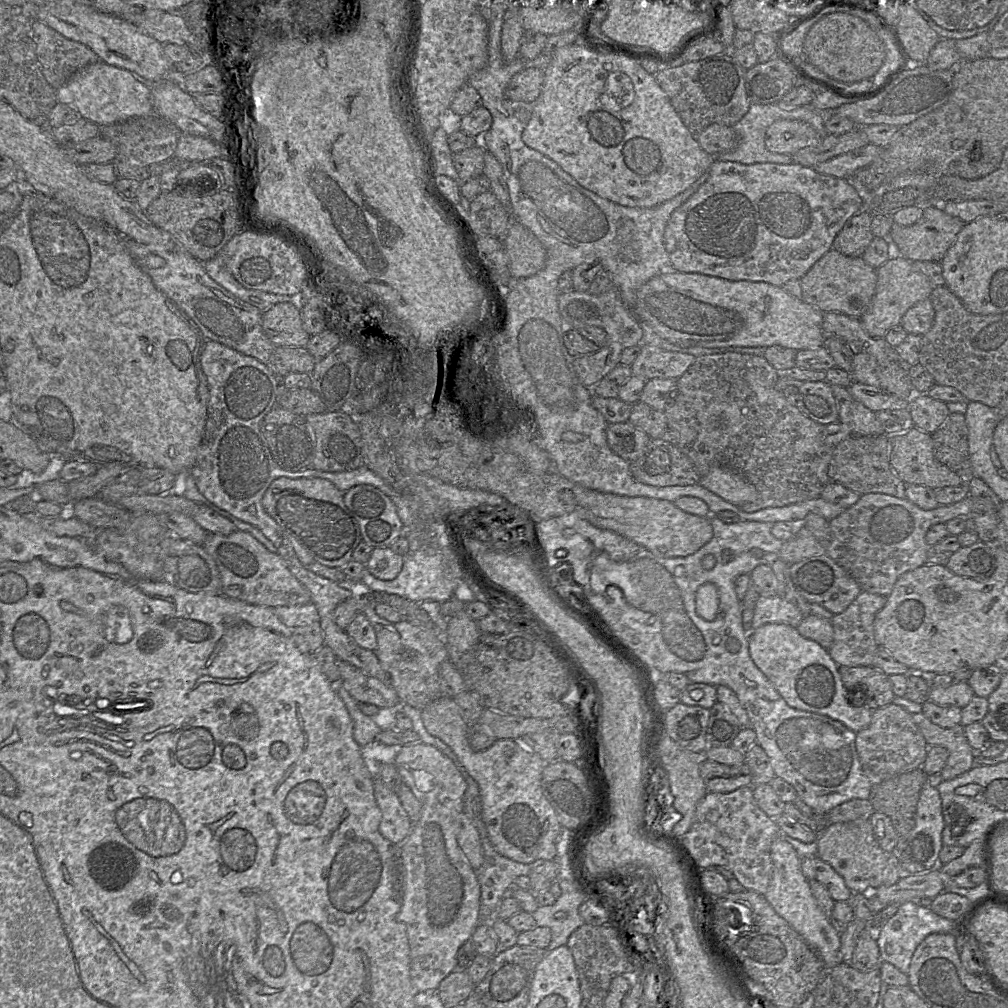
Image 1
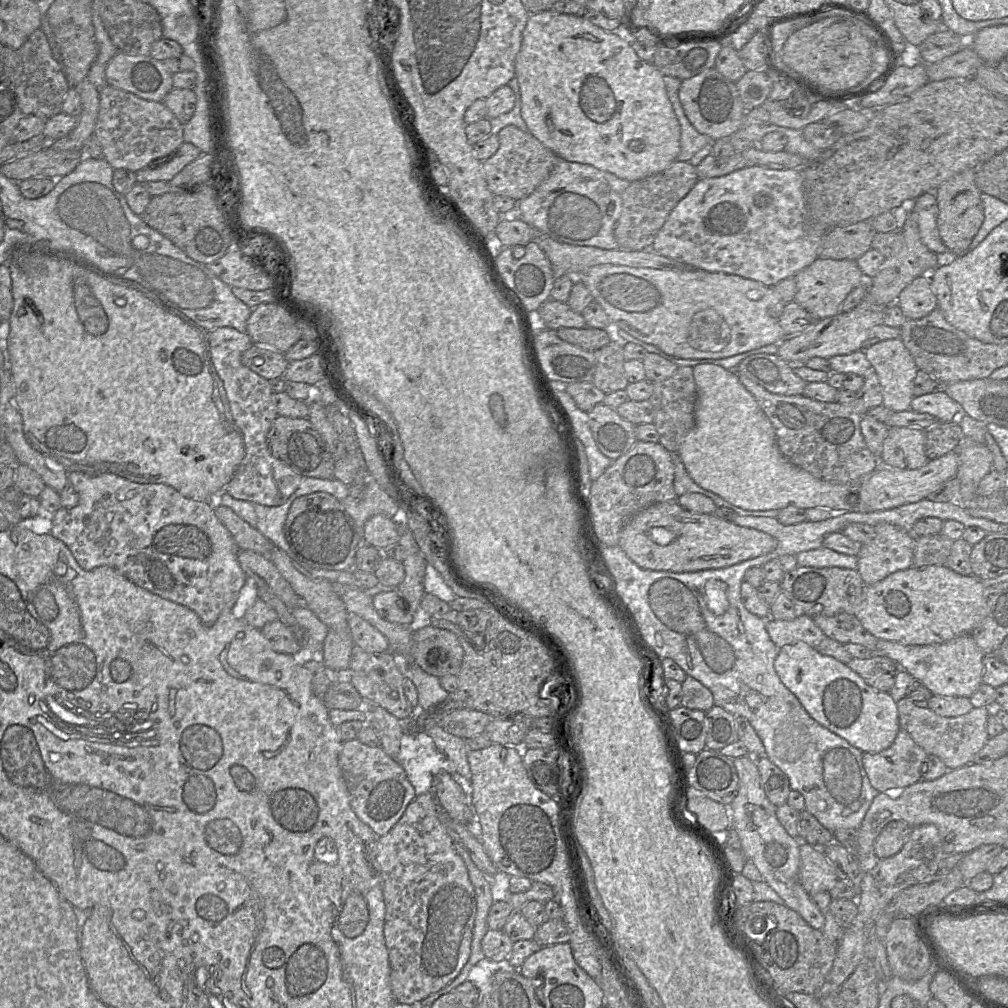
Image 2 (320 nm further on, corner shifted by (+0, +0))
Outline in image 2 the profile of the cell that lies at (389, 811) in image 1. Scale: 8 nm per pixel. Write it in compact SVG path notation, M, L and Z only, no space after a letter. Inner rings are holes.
M358 739L343 742L339 754L339 765L350 793L350 804L355 814L378 837L386 835L416 797L403 767L382 747L370 747Z

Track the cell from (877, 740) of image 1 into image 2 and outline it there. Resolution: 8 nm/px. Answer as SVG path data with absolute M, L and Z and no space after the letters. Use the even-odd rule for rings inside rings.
M900 729L893 744L879 752L863 752L862 763L871 785L880 793L898 792L923 779L928 754L911 736Z

